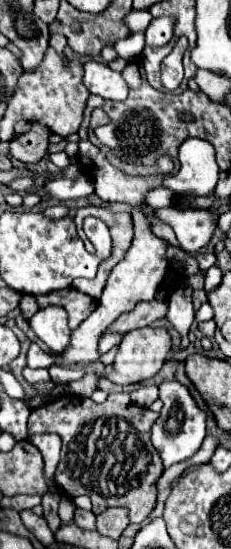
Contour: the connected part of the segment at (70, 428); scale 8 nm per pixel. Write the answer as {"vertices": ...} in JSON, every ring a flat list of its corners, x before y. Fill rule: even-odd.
{"vertices":[[111,393,105,403,61,395,47,407,31,409,27,429,29,435,57,433,63,439,55,481,67,497,89,495,95,515,109,507,127,507,129,521,141,523,155,507,155,483,163,473,161,457,151,443,151,425,157,417,159,413,131,403,129,393]]}

